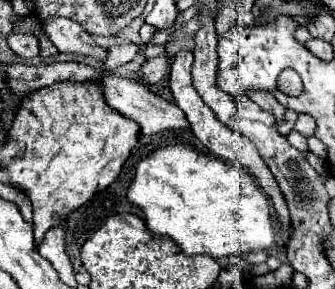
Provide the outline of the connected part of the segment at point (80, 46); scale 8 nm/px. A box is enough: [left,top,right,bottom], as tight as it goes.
[37,17,107,61]

